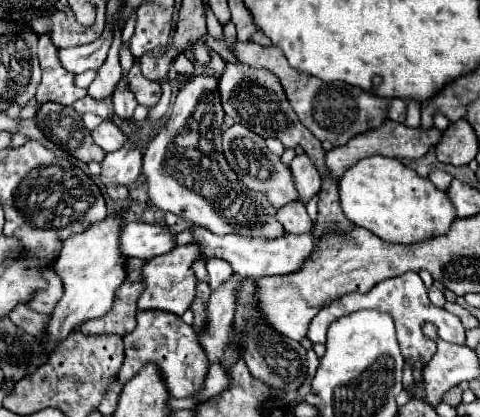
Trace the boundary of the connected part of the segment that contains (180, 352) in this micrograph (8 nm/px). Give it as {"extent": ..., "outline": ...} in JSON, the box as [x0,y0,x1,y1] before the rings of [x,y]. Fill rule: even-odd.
{"extent":[119,311,209,398],"outline":[[[139,311],[137,327],[125,335],[125,361],[119,371],[119,381],[127,383],[145,363],[155,363],[165,373],[165,383],[173,398],[196,395],[204,385],[209,371],[207,357],[197,341],[191,325],[187,325],[179,315],[169,311]]]}

